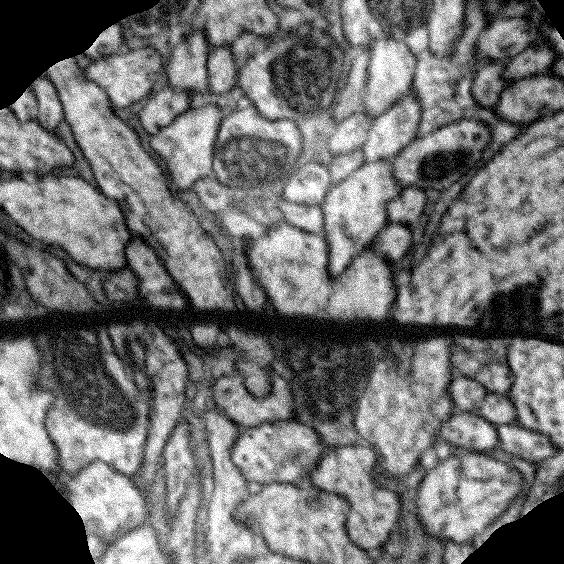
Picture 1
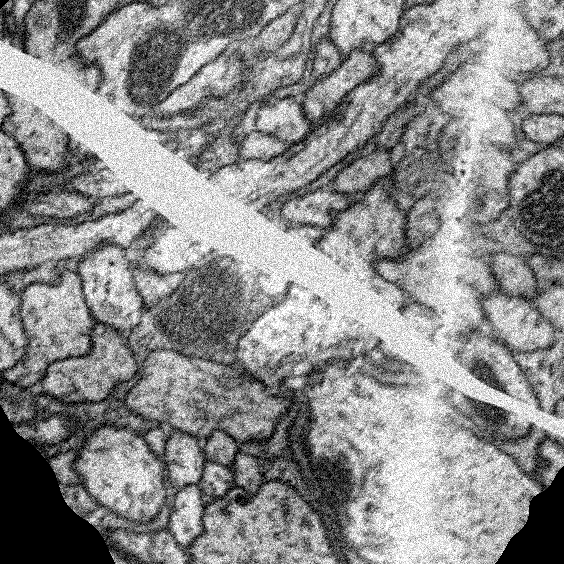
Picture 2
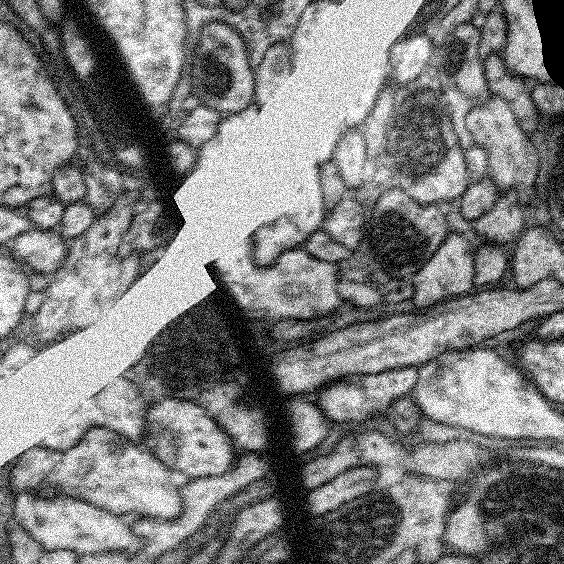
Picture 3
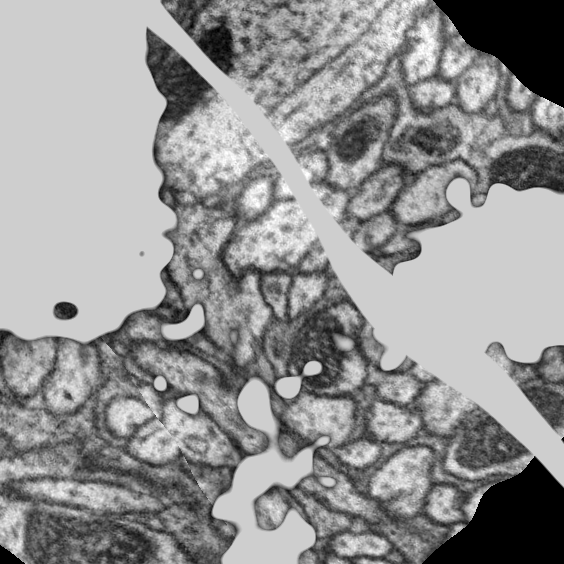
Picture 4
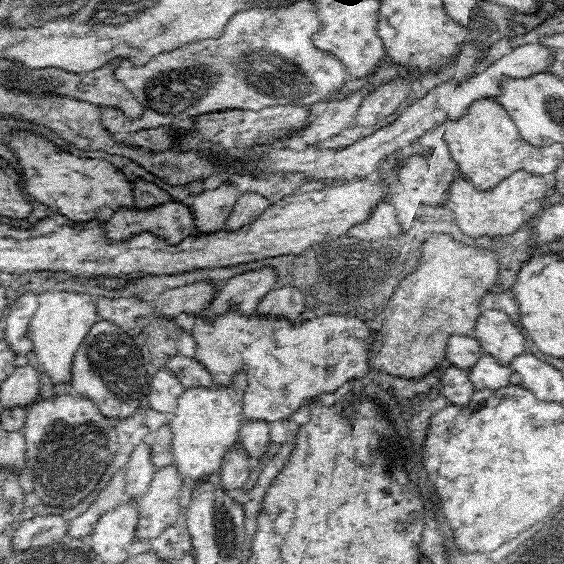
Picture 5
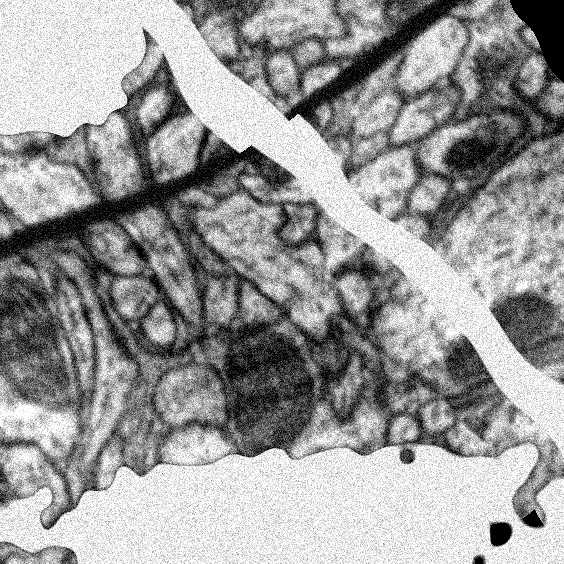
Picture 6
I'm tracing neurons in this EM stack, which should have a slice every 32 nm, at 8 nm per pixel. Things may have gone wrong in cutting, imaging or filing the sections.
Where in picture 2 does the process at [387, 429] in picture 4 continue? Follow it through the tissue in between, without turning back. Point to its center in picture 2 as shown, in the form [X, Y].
[546, 95]

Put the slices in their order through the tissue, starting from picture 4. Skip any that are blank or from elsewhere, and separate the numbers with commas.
4, 6, 3, 1, 2, 5

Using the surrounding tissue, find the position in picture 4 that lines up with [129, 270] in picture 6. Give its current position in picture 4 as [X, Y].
[170, 413]

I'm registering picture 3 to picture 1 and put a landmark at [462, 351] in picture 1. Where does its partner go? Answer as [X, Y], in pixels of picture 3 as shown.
[107, 187]

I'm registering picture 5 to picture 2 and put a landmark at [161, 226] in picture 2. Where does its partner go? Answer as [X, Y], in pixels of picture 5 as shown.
[328, 181]

